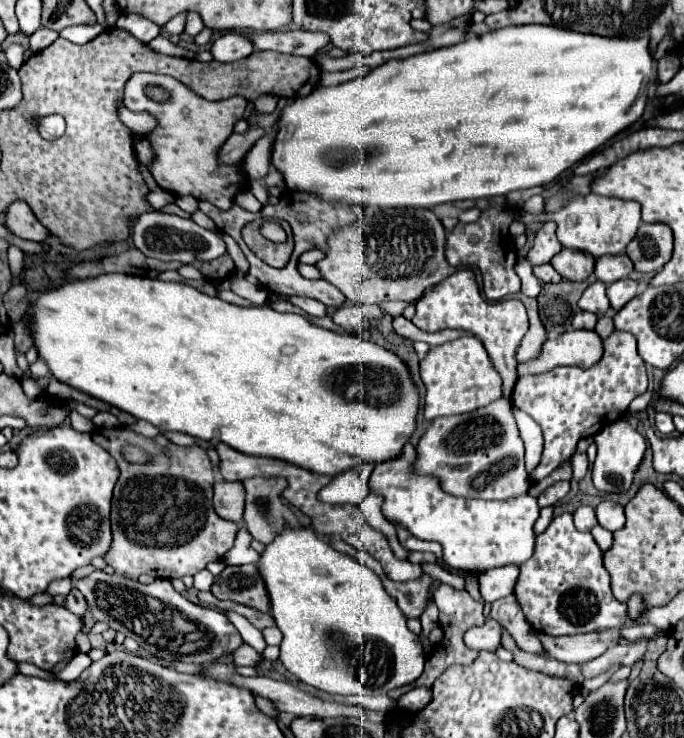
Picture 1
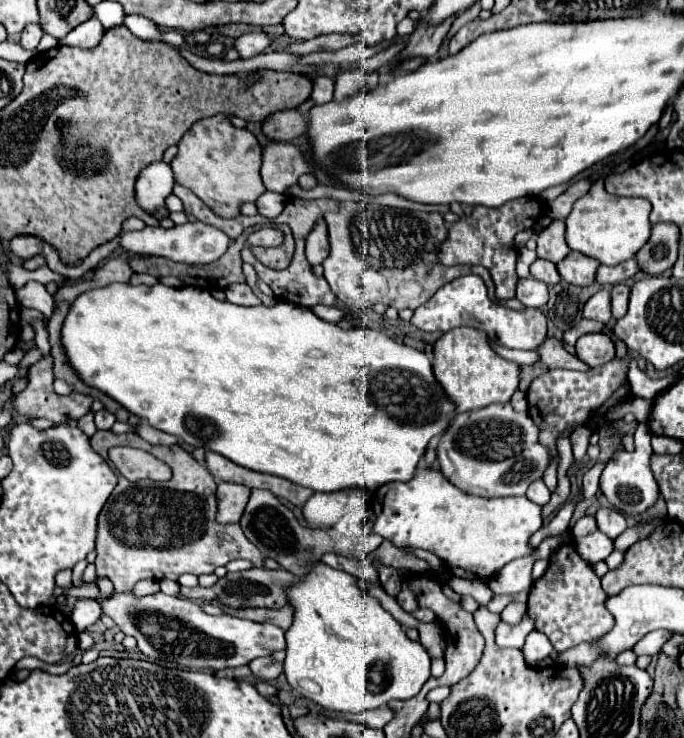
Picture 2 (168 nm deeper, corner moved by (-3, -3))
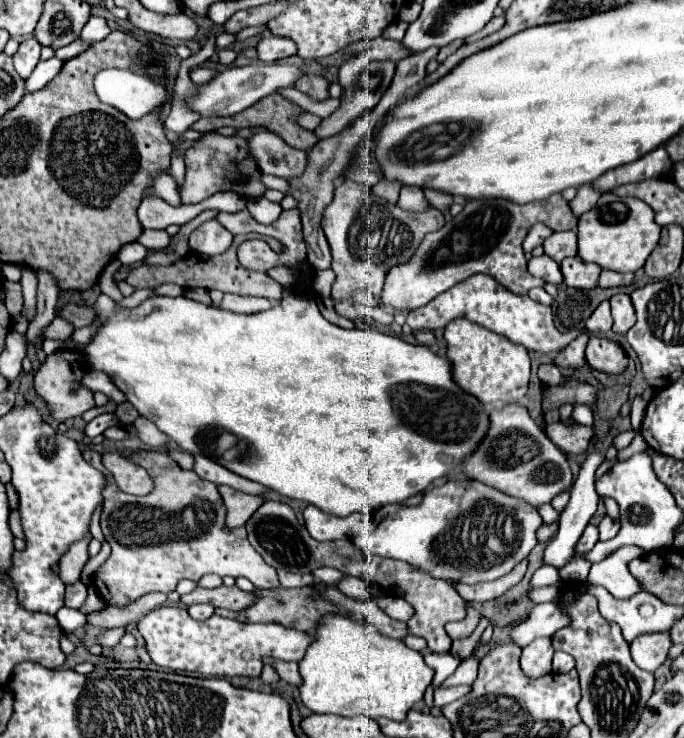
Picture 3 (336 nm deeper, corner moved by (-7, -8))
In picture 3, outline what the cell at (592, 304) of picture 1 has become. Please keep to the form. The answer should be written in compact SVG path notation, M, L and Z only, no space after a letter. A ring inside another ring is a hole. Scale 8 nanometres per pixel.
M604 301L596 307L596 311L588 317L586 329L592 333L606 333L612 329L612 315L610 315L610 303Z

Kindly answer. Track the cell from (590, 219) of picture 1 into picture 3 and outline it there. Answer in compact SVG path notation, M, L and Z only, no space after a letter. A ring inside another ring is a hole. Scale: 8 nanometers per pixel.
M602 195L598 203L580 215L578 223L578 255L584 261L596 263L610 271L638 271L660 239L660 225L654 221L654 211L642 199Z

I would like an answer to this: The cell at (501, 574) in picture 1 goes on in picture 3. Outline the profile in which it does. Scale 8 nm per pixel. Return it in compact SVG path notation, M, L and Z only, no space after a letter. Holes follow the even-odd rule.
M592 451L592 453L586 457L586 461L584 461L584 465L582 465L582 469L580 469L580 475L578 475L578 479L576 479L576 483L574 483L574 487L572 487L572 491L570 491L570 501L568 501L566 509L560 513L560 529L558 529L558 533L548 541L548 545L546 545L546 549L544 549L544 557L542 557L542 563L544 563L544 565L552 565L552 567L556 567L556 569L562 569L564 565L568 565L568 563L574 559L574 555L576 555L576 543L580 541L582 531L584 531L584 527L588 525L590 517L596 513L596 505L598 505L596 499L600 499L600 497L598 497L598 493L596 493L596 489L594 489L594 471L596 471L596 467L598 467L602 461L604 461L604 457L602 457L598 451Z

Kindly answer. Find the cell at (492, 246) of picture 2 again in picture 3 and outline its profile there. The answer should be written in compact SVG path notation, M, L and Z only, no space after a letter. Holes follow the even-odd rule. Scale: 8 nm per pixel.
M552 195L546 201L534 201L526 205L514 205L502 199L468 201L462 213L452 219L452 223L446 223L440 231L428 233L424 237L422 245L408 263L388 271L380 305L392 307L392 311L418 309L474 273L492 275L508 291L526 295L532 287L540 287L544 283L542 279L528 273L522 251L524 237L538 221L554 231L564 231L576 229L578 219L572 215L562 195Z

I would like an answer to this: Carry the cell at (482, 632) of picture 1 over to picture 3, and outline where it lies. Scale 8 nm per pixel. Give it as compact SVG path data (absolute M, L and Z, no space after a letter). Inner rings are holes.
M540 603L526 619L510 627L510 639L518 647L526 647L538 637L552 637L558 629L568 625L568 617L554 603Z

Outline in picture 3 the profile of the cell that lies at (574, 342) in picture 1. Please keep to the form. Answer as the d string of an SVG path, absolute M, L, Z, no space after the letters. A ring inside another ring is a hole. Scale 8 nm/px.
M590 337L586 347L586 361L592 369L606 373L622 373L628 365L628 357L624 349L604 337Z

